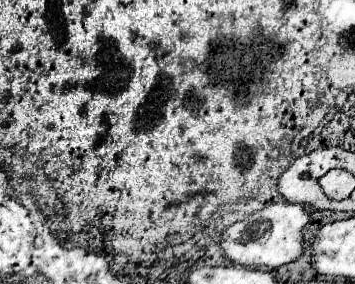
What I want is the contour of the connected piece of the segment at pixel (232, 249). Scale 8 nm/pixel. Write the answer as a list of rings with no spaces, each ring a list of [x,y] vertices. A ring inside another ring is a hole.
[[[278,202],[278,204],[268,204],[266,208],[248,214],[244,220],[228,226],[222,236],[222,250],[224,256],[238,266],[250,266],[250,268],[278,268],[282,264],[288,264],[296,260],[302,254],[302,228],[310,222],[310,212],[300,206],[300,204],[288,204],[288,202]]]

